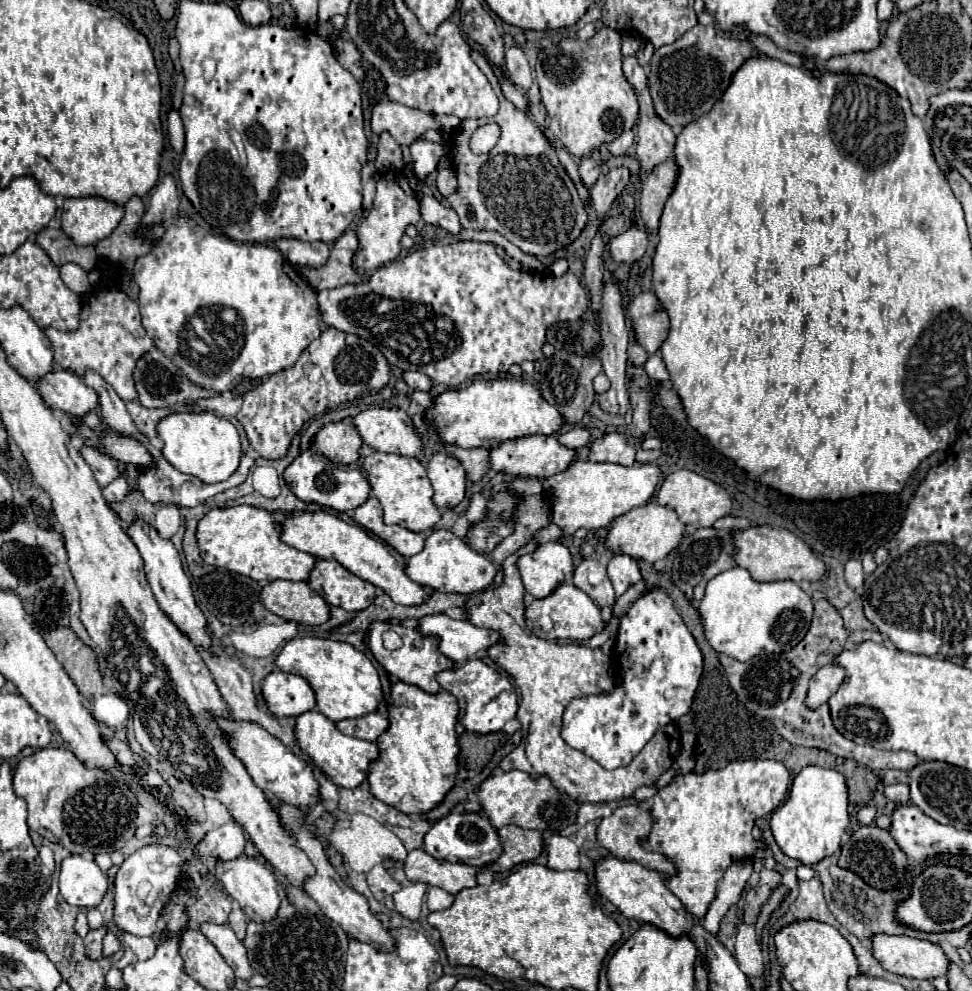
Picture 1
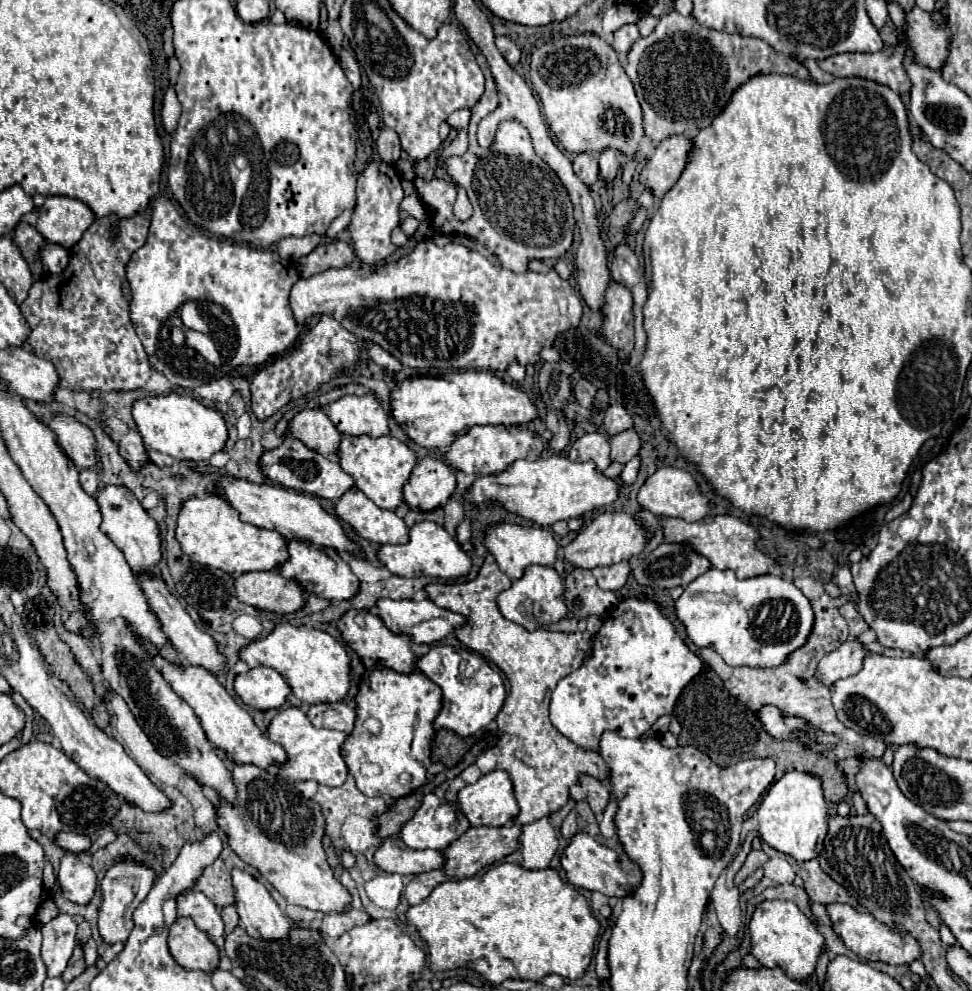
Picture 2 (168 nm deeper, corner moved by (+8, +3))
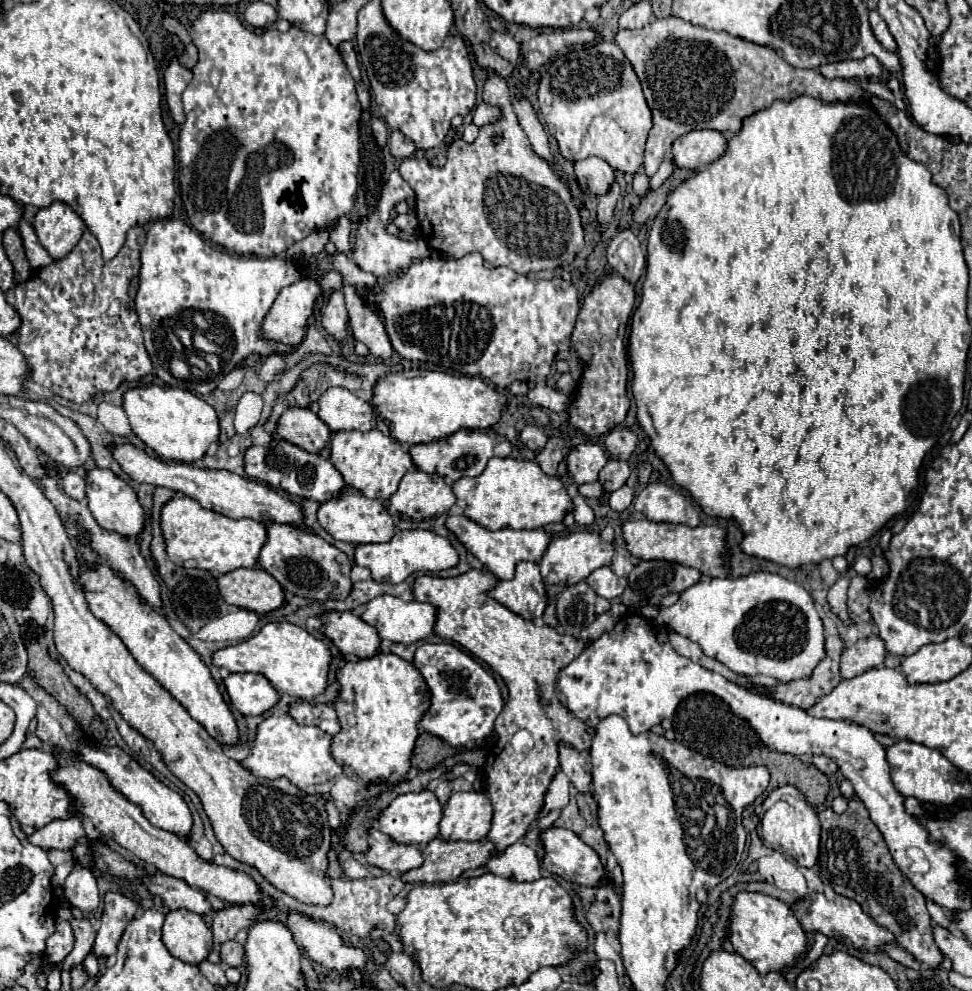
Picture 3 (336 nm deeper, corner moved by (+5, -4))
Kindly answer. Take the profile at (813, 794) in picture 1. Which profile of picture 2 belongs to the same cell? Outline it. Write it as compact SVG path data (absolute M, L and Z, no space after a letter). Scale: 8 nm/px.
M788 772L766 792L758 812L762 840L782 854L806 862L816 858L824 848L824 838L828 834L828 802L822 792L822 780L808 772Z

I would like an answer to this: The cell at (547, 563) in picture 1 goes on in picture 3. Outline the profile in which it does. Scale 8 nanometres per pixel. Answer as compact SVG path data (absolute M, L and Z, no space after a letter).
M449 515L445 521L447 529L455 533L455 537L467 547L467 551L471 551L493 575L497 575L499 579L511 579L515 573L515 565L519 561L533 561L537 563L539 557L543 555L543 551L549 545L549 535L543 529L499 529L499 531L487 531L481 525L473 523L471 519L463 517L463 515Z

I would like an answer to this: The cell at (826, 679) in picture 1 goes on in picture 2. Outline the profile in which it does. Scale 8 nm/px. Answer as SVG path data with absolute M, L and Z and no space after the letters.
M846 640L840 648L824 656L816 668L816 680L822 686L832 686L836 680L858 674L866 650L856 640Z

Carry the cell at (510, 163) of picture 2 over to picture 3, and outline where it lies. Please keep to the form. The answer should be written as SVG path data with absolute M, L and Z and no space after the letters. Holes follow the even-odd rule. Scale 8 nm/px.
M489 73L483 87L483 101L497 105L503 109L503 119L491 125L481 127L479 137L473 143L465 143L457 139L449 145L447 163L443 167L433 167L425 157L407 157L399 165L401 177L411 185L417 197L417 219L419 229L429 247L435 251L459 259L467 253L481 253L485 261L491 265L505 265L513 271L527 275L529 271L541 269L557 269L575 259L575 255L583 249L583 223L579 209L575 207L567 185L557 177L557 173L543 161L531 147L523 127L517 121L517 115L511 105L511 93L503 77ZM499 137L499 143L493 139Z

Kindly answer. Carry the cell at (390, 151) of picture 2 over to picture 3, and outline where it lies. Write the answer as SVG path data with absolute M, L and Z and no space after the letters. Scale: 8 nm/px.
M393 131L389 135L389 149L391 149L391 155L399 159L405 159L417 151L415 143L409 137L405 137L401 131Z

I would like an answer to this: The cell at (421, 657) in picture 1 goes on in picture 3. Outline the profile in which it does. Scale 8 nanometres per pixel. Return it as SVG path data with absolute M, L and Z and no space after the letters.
M327 611L319 615L319 621L323 623L319 631L331 639L343 655L349 653L363 659L379 653L379 635L351 611Z

